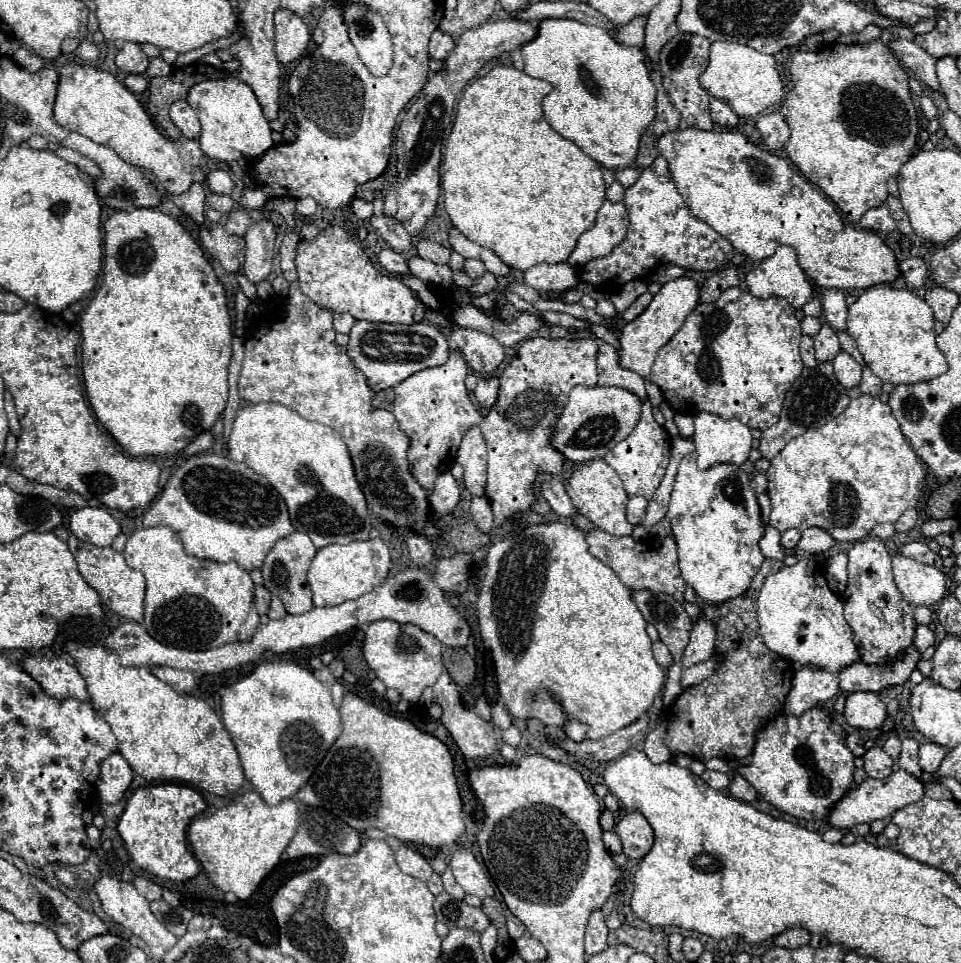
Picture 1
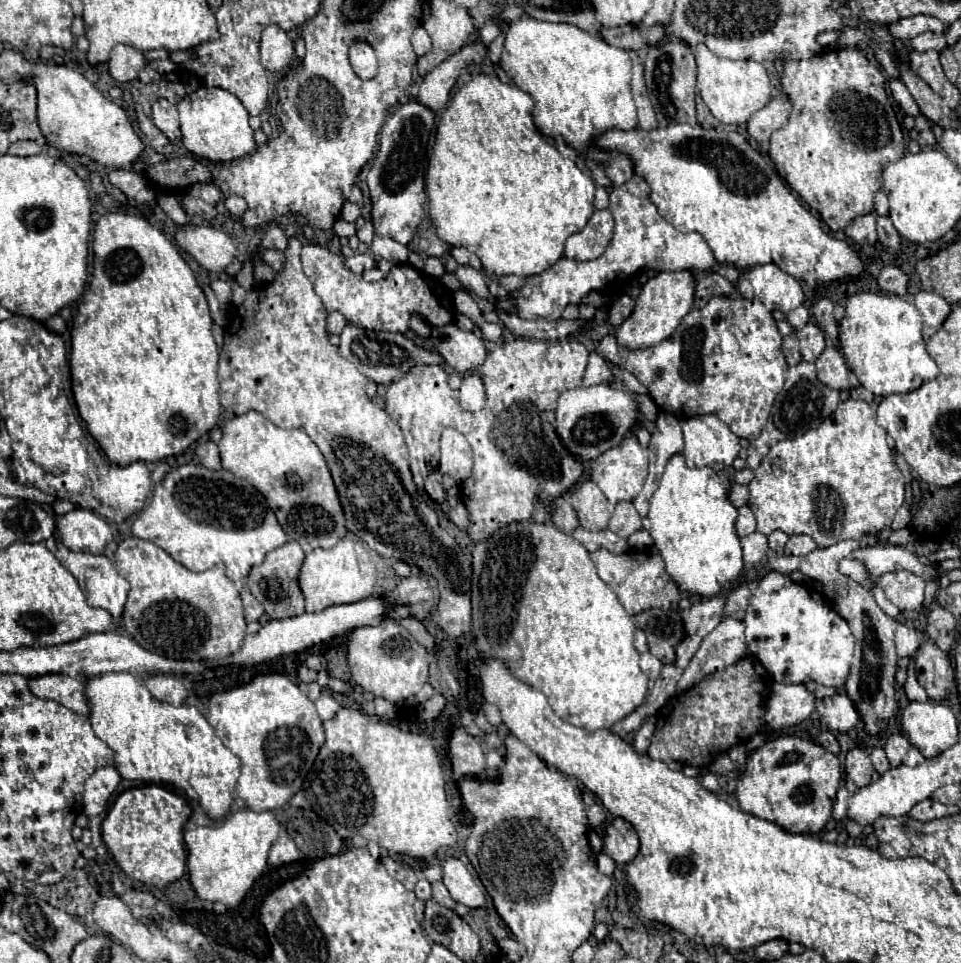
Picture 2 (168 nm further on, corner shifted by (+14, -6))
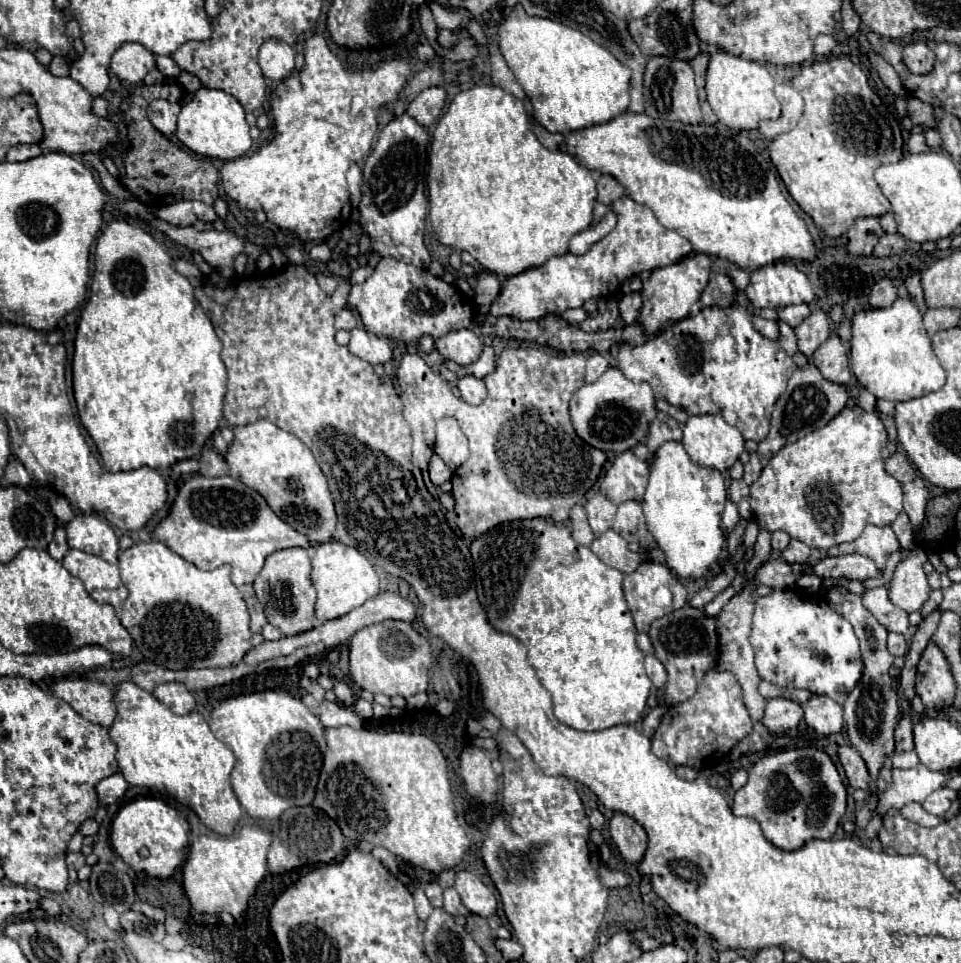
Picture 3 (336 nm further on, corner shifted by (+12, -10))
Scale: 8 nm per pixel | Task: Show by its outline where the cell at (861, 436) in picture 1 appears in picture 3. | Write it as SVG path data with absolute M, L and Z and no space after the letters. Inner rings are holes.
M860 405L842 409L822 429L782 447L762 469L762 475L750 485L750 507L754 511L754 521L762 531L786 531L790 537L806 543L808 547L824 551L858 539L866 525L892 525L902 511L904 493L900 483L884 469L882 449L886 443L886 427L876 413L864 411Z

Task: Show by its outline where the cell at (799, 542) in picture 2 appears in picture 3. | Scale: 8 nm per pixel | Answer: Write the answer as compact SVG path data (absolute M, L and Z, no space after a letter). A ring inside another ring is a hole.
M792 539L790 545L782 551L782 557L788 561L788 563L804 563L808 561L810 557L810 547L798 539Z

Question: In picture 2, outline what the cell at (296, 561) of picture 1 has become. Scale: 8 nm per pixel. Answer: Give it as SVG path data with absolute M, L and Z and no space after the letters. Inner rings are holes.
M288 541L282 547L270 551L262 565L252 567L250 575L246 577L250 593L256 597L256 601L266 609L270 619L286 619L296 617L304 613L304 597L298 587L298 573L304 561L304 551L296 541Z

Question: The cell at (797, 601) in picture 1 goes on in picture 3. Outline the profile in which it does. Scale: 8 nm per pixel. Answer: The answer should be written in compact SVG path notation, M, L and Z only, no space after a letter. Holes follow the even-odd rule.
M772 589L768 595L758 597L754 619L752 619L750 643L756 651L756 669L762 679L778 687L808 689L812 693L826 695L838 701L840 705L844 703L852 687L858 683L860 673L862 673L860 645L852 631L852 625L844 617L840 617L836 611L832 611L822 597L814 597L812 594Z

